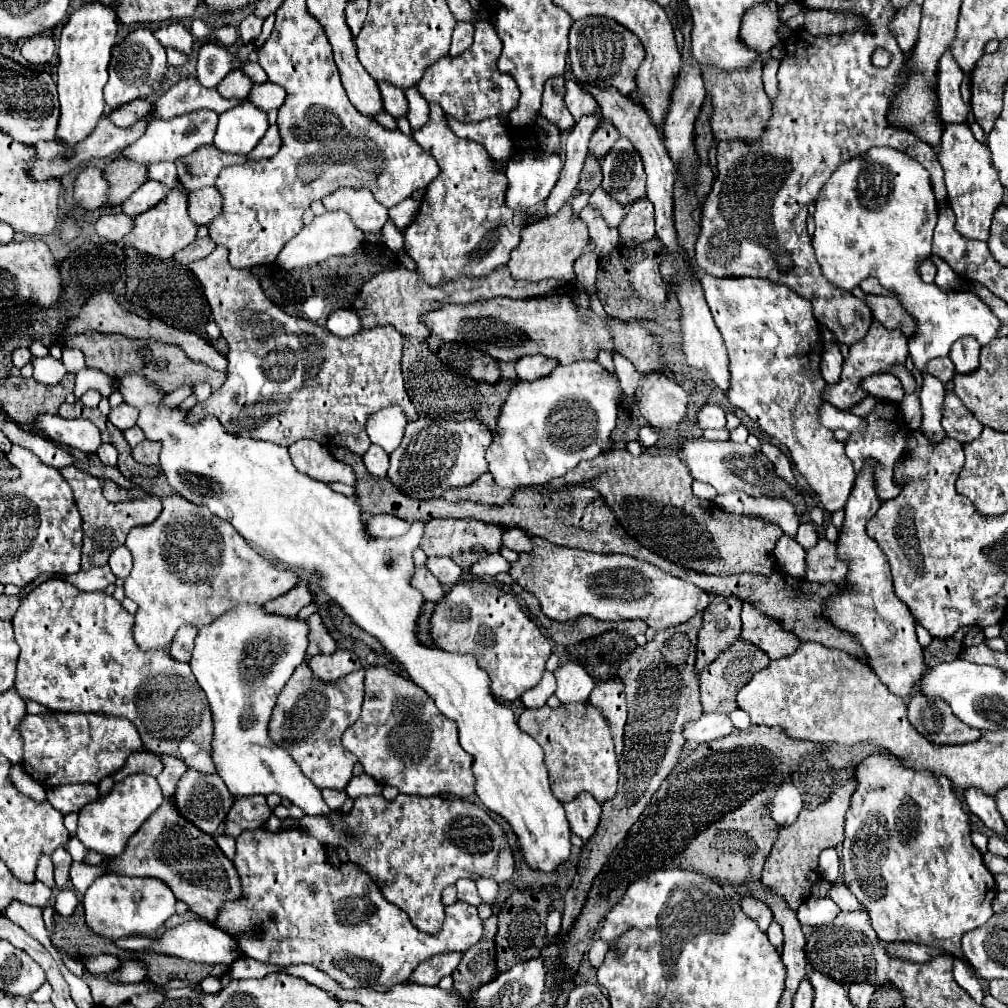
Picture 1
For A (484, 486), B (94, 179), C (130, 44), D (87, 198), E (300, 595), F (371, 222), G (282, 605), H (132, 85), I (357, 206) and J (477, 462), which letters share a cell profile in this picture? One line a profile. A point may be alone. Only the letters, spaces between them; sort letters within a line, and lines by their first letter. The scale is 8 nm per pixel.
A
B D
C H
E G
F I
J

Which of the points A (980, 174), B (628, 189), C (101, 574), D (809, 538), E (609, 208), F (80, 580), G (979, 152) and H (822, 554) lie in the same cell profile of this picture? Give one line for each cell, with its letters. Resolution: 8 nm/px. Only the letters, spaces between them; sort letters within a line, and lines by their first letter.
A G
B
C F
D
E
H

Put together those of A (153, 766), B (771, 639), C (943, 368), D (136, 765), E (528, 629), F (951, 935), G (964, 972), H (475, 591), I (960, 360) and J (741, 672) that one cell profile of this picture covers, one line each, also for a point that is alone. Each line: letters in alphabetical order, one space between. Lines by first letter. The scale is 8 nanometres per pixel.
A D
B
C
E H
F
G
I
J

